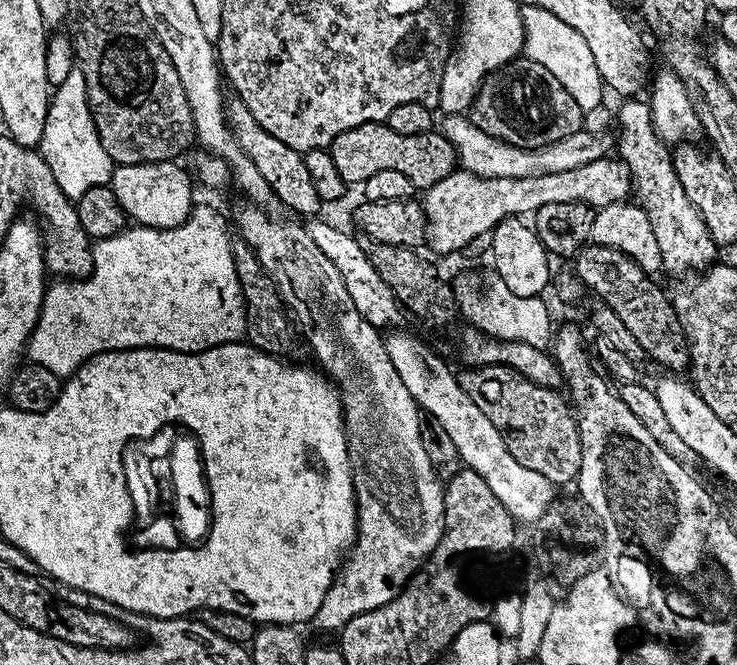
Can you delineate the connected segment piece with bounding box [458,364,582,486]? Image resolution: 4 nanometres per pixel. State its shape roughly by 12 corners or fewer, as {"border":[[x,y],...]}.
{"border":[[507,364],[468,366],[462,390],[529,470],[571,485],[580,426],[559,391]]}

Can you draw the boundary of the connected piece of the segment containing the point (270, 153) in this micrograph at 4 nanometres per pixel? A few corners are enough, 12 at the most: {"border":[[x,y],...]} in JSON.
{"border":[[238,98],[226,115],[267,191],[300,218],[322,201],[302,153],[254,122]]}

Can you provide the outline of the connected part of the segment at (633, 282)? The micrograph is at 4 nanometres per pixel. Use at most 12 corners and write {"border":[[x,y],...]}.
{"border":[[589,243],[577,277],[649,361],[690,360],[669,293],[622,250]]}

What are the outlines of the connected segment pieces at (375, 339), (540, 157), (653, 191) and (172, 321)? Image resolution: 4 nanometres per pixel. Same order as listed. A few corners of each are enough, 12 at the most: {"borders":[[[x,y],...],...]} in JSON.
{"borders":[[[299,219],[254,250],[340,390],[358,535],[310,621],[386,606],[444,533],[422,409]],[[461,113],[440,130],[480,177],[532,177],[605,159],[615,135],[583,128],[510,146]],[[651,103],[620,108],[618,156],[663,271],[711,268],[718,245],[656,135]],[[220,212],[129,226],[49,283],[27,359],[245,339]]]}

